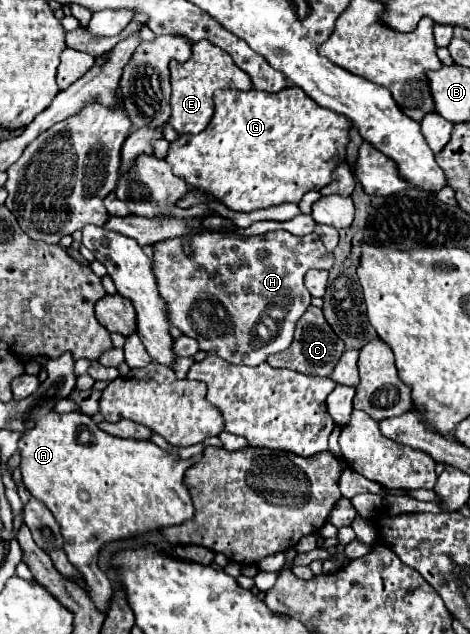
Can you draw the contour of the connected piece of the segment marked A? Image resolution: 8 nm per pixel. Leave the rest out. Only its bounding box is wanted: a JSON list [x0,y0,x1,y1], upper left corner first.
[19,411,195,615]

